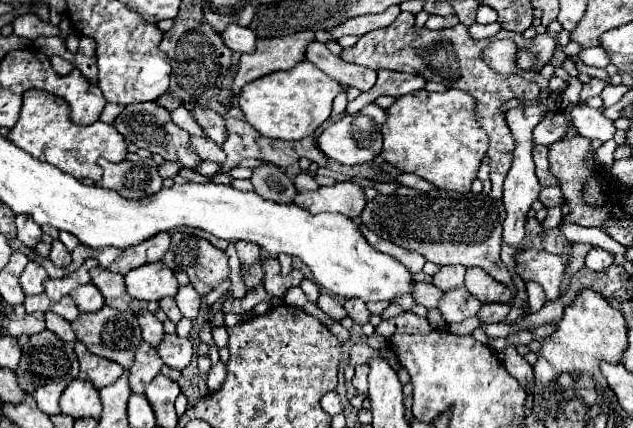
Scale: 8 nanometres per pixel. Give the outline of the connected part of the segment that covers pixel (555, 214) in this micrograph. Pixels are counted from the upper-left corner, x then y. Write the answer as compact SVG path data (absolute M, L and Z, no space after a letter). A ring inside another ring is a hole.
M563 199L561 203L557 203L555 207L549 207L549 209L547 209L547 219L541 223L543 229L553 229L553 227L559 225L559 221L561 221L561 217L563 217L563 215L561 215L563 203L565 203L565 199Z

